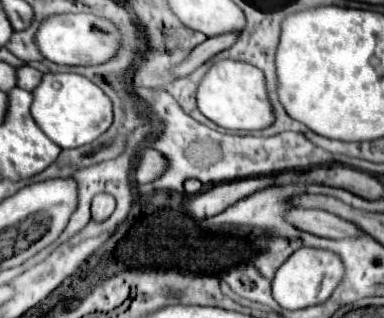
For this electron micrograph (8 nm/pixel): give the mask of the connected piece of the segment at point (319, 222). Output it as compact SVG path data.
M290 209L284 219L294 227L300 227L300 231L328 239L342 239L362 233L358 225L320 209Z

